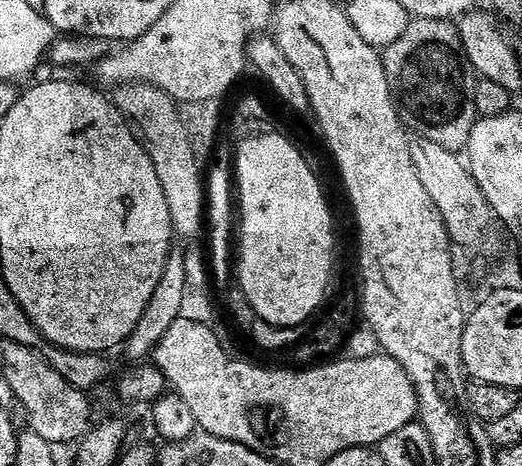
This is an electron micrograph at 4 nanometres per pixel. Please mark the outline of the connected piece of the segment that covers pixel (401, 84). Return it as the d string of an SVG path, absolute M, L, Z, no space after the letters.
M415 19L411 26L387 49L382 50L385 75L389 79L391 95L399 107L399 116L412 134L420 133L427 141L440 145L447 153L462 154L469 143L469 135L477 120L475 113L475 89L471 86L472 70L463 56L463 40L454 20Z

